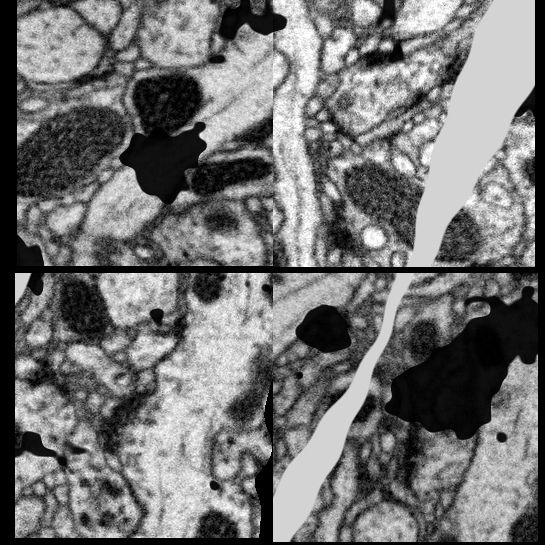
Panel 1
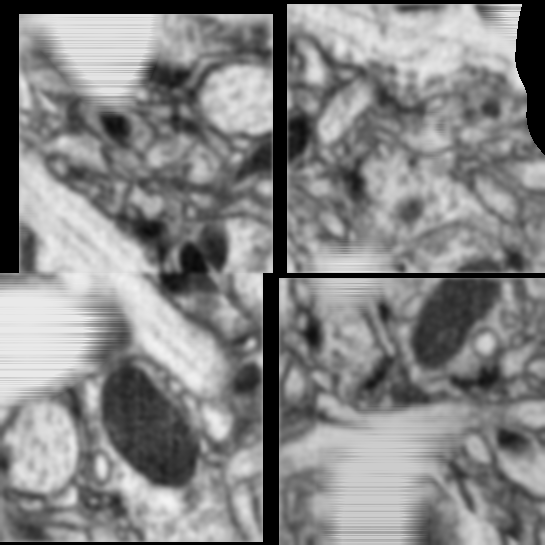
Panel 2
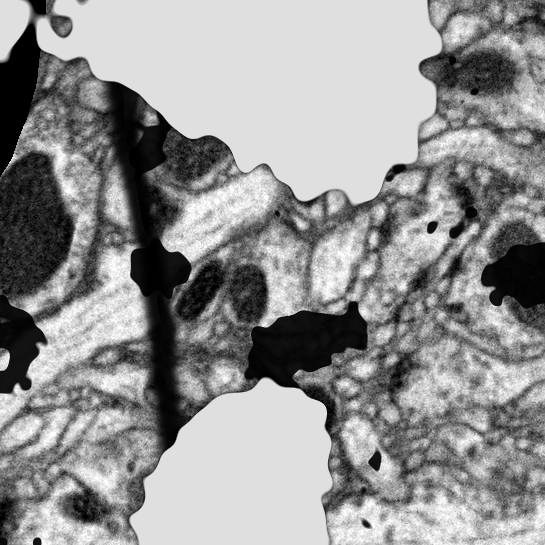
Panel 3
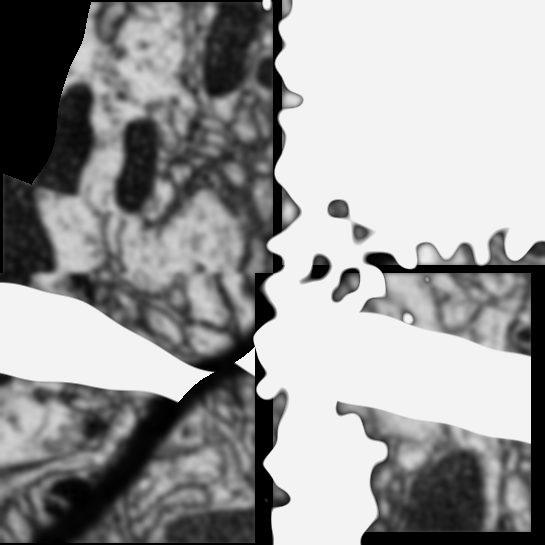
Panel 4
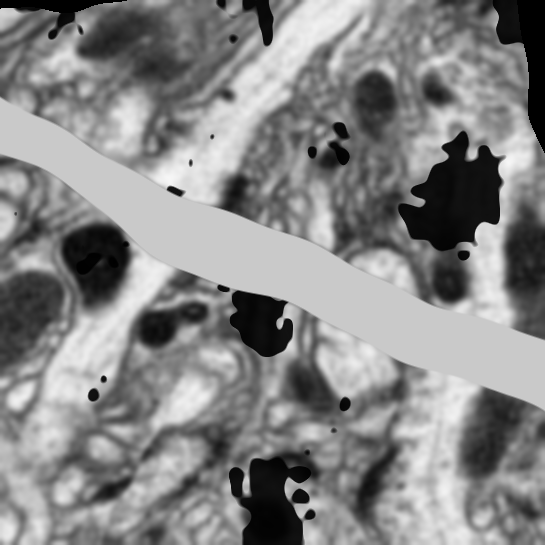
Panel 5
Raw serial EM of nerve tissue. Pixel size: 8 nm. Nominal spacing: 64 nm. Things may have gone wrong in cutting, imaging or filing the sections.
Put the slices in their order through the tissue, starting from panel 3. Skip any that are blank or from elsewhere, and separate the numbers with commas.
3, 2, 1, 5, 4

